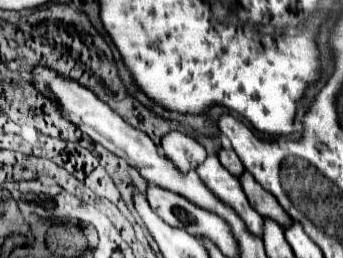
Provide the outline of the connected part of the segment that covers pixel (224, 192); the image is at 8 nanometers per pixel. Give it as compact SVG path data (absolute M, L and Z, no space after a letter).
M207 156L205 162L201 162L197 166L197 174L199 178L205 182L205 186L209 190L213 190L215 196L219 196L225 204L233 206L241 216L243 216L243 222L245 226L261 236L261 226L263 226L263 218L261 214L257 214L251 206L249 206L249 200L245 198L245 192L241 190L241 184L239 184L239 178L229 174L229 170L225 170L219 162L217 156Z

